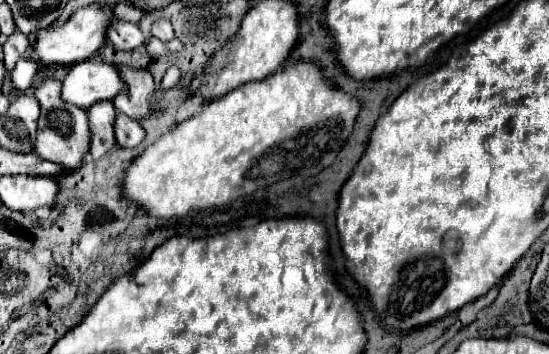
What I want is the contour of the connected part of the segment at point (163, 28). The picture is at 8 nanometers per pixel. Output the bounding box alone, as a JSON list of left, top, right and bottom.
[151,17,175,43]

